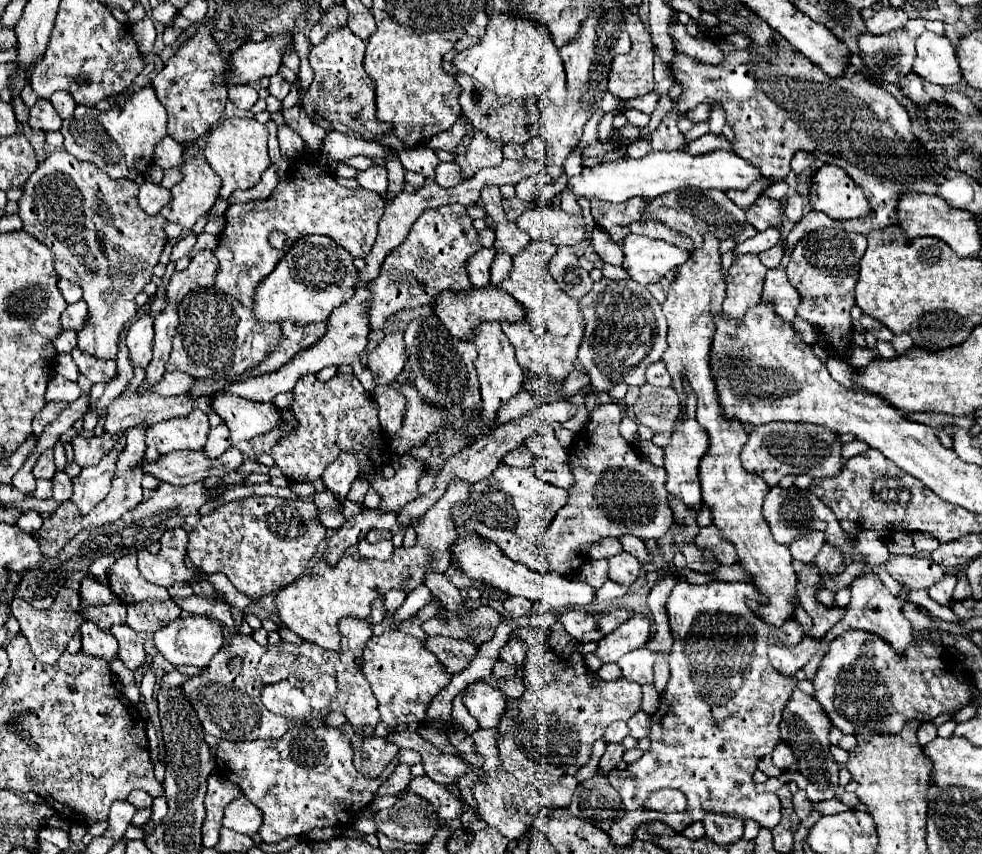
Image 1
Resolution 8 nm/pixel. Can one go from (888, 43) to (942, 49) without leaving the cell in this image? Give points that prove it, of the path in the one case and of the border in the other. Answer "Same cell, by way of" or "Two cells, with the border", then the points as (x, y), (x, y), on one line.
Two cells, with the border (913, 72), (912, 68), (916, 55), (916, 40), (922, 34), (925, 33), (944, 35)

